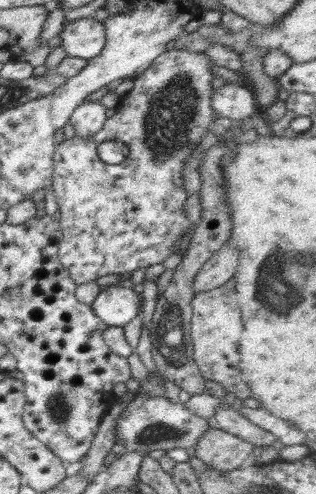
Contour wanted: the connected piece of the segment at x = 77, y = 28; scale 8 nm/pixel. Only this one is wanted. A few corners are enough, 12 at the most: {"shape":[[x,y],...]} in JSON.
{"shape":[[66,21],[59,34],[67,55],[96,57],[106,43],[103,22]]}

